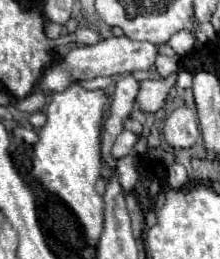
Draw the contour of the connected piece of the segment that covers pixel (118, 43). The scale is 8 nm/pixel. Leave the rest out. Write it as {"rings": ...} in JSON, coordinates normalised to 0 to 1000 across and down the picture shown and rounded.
{"rings":[[[495,143],[459,166],[395,174],[395,181],[332,181],[268,243],[232,251],[186,313],[177,344],[214,359],[268,359],[295,351],[314,328],[350,313],[395,313],[423,297],[505,297],[505,290],[550,290],[550,282],[595,282],[623,266],[677,266],[705,243],[714,220],[714,181],[659,158],[595,158],[586,143]]]}

